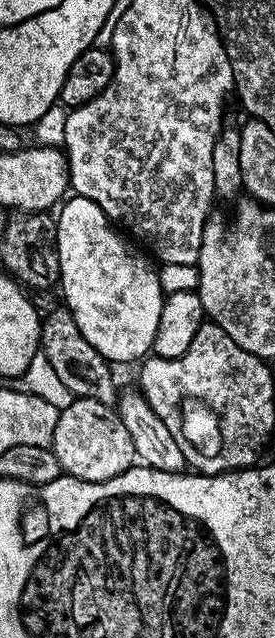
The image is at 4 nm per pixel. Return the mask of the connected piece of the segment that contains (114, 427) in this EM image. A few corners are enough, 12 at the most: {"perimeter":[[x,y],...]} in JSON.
{"perimeter":[[76,398],[51,448],[62,471],[111,480],[134,465],[116,409]]}

